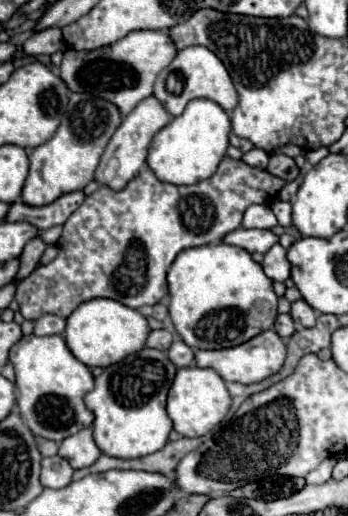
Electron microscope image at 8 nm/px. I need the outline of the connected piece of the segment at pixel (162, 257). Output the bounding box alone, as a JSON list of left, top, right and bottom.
[16,157,286,319]

